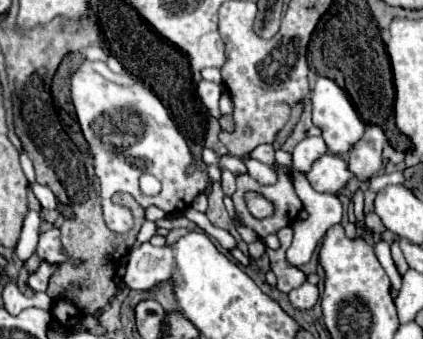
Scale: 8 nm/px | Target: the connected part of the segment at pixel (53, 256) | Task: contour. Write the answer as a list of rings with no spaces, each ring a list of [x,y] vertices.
[[[50,229],[46,233],[40,235],[40,243],[38,243],[38,257],[48,261],[48,263],[54,263],[54,265],[60,265],[60,263],[70,263],[72,267],[80,267],[82,261],[80,259],[74,259],[74,257],[68,257],[64,247],[62,247],[62,241],[60,241],[60,229]]]

